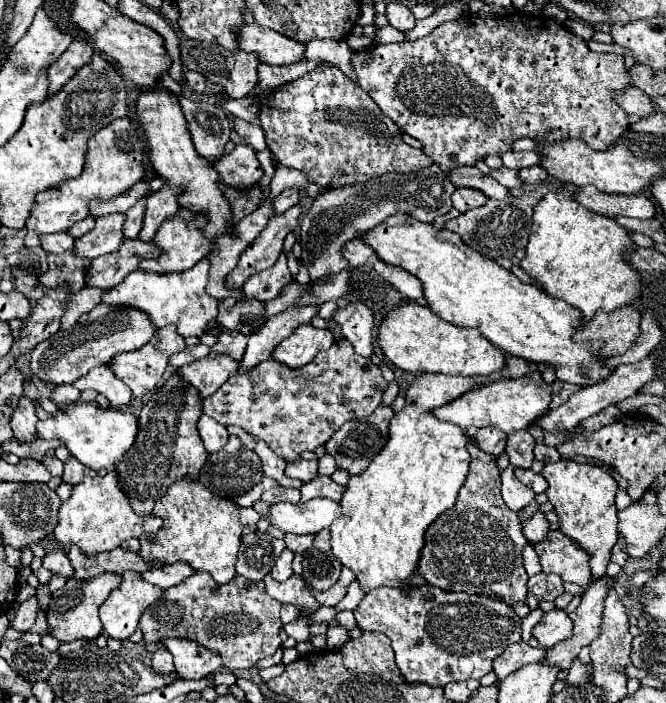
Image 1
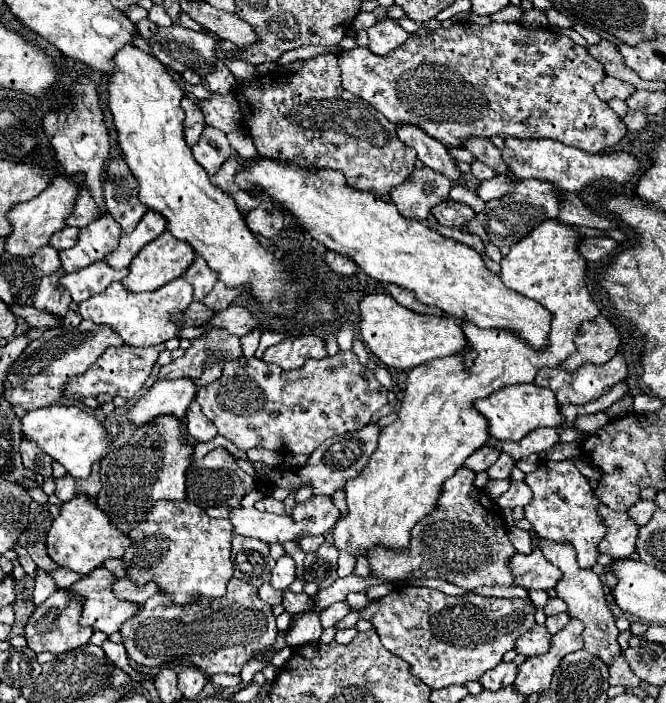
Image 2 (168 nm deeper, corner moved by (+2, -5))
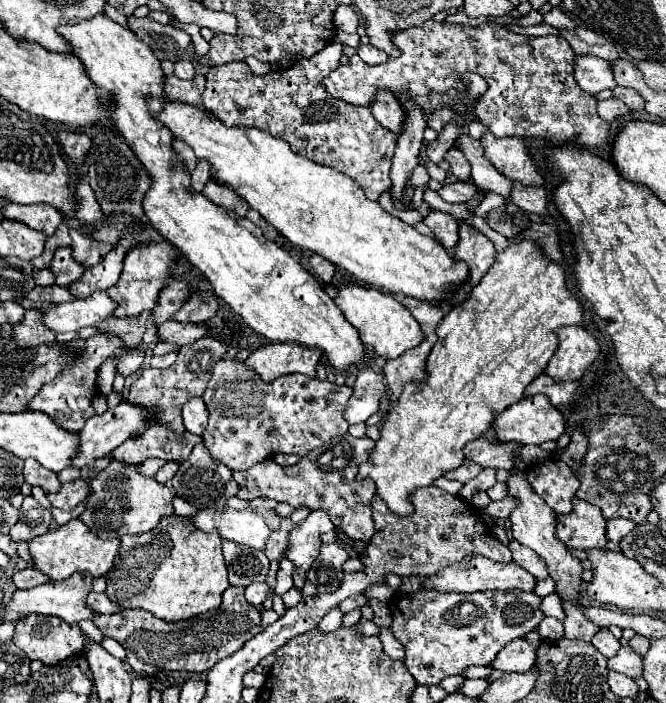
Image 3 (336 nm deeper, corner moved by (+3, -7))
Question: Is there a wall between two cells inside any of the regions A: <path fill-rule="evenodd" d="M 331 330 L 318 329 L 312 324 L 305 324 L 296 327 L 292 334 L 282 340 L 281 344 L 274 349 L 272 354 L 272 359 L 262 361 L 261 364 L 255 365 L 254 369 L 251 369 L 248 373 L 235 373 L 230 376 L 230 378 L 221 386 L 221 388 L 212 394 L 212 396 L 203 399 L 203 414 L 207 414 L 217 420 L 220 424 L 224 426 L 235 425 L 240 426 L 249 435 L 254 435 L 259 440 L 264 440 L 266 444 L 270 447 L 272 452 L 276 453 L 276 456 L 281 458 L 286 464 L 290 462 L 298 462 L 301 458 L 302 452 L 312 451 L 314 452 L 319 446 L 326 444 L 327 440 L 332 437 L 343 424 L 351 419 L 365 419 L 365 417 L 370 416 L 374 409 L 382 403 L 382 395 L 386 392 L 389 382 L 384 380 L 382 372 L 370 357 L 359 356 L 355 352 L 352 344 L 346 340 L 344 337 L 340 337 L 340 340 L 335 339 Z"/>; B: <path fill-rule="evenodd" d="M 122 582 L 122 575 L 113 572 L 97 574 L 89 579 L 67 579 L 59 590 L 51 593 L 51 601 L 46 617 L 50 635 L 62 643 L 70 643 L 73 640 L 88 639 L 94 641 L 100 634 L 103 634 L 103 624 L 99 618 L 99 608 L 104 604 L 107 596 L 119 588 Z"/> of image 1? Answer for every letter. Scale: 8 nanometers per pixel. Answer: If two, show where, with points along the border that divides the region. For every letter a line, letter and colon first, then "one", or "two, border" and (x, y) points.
A: two, border (335, 339), (309, 362), (297, 367), (289, 367), (272, 359)
B: one

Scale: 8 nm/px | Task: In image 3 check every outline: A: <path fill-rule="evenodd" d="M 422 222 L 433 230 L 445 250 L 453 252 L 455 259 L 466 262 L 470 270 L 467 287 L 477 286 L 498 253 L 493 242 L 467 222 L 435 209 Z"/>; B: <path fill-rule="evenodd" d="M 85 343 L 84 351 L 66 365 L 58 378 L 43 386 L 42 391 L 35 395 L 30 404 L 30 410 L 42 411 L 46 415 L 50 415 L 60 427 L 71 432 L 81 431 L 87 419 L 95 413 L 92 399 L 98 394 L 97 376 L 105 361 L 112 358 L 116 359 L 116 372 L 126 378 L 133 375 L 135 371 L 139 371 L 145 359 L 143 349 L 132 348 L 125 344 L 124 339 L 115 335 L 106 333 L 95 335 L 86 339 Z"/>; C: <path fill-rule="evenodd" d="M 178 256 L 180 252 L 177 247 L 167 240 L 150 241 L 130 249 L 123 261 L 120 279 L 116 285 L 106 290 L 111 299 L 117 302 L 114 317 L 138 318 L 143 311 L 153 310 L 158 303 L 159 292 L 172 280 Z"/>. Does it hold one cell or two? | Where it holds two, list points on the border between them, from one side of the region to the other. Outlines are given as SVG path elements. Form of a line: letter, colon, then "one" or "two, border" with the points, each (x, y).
A: two, border (460, 221), (458, 223), (458, 240), (453, 251)
B: one
C: one

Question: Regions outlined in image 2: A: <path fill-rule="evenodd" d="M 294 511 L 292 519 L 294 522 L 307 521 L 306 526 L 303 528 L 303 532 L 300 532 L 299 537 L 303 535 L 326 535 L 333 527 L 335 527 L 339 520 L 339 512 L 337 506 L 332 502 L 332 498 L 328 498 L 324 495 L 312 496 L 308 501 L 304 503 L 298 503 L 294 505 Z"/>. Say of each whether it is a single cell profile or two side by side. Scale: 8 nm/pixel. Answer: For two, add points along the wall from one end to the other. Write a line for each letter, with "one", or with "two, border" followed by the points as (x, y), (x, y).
A: one

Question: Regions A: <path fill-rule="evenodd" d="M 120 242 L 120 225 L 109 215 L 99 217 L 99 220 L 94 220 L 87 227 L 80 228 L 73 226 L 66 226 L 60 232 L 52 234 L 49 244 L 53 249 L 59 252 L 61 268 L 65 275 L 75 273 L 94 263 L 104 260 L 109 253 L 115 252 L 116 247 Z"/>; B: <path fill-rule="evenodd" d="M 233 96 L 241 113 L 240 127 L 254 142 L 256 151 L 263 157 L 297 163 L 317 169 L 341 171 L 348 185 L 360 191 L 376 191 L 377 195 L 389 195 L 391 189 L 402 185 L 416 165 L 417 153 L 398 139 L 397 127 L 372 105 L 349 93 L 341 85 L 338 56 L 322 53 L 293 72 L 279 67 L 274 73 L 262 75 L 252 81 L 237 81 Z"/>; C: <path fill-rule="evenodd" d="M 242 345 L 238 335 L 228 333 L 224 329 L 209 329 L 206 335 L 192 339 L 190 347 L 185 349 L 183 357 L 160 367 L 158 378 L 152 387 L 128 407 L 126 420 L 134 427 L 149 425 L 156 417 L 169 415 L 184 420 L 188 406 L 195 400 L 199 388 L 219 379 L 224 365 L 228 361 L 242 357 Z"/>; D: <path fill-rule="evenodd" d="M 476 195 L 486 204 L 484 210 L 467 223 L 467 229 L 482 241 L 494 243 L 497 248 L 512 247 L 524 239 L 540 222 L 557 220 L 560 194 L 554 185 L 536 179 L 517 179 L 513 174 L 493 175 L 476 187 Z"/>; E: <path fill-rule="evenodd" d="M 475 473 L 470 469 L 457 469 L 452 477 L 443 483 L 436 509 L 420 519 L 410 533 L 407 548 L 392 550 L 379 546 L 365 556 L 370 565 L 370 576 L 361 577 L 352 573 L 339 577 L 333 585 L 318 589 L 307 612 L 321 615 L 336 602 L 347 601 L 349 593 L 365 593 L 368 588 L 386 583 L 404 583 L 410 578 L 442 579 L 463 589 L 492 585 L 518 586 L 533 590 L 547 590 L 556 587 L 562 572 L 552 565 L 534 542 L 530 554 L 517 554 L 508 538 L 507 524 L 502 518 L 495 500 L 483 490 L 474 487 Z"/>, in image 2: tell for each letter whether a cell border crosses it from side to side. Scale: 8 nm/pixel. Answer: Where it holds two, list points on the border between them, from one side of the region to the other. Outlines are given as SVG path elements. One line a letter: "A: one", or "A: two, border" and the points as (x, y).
A: two, border (80, 230), (75, 243), (69, 248), (63, 248), (59, 252)
B: one
C: two, border (159, 380), (184, 376), (199, 387)
D: two, border (504, 176), (507, 176), (512, 181), (511, 189), (485, 203)
E: two, border (516, 554), (507, 562), (515, 585)

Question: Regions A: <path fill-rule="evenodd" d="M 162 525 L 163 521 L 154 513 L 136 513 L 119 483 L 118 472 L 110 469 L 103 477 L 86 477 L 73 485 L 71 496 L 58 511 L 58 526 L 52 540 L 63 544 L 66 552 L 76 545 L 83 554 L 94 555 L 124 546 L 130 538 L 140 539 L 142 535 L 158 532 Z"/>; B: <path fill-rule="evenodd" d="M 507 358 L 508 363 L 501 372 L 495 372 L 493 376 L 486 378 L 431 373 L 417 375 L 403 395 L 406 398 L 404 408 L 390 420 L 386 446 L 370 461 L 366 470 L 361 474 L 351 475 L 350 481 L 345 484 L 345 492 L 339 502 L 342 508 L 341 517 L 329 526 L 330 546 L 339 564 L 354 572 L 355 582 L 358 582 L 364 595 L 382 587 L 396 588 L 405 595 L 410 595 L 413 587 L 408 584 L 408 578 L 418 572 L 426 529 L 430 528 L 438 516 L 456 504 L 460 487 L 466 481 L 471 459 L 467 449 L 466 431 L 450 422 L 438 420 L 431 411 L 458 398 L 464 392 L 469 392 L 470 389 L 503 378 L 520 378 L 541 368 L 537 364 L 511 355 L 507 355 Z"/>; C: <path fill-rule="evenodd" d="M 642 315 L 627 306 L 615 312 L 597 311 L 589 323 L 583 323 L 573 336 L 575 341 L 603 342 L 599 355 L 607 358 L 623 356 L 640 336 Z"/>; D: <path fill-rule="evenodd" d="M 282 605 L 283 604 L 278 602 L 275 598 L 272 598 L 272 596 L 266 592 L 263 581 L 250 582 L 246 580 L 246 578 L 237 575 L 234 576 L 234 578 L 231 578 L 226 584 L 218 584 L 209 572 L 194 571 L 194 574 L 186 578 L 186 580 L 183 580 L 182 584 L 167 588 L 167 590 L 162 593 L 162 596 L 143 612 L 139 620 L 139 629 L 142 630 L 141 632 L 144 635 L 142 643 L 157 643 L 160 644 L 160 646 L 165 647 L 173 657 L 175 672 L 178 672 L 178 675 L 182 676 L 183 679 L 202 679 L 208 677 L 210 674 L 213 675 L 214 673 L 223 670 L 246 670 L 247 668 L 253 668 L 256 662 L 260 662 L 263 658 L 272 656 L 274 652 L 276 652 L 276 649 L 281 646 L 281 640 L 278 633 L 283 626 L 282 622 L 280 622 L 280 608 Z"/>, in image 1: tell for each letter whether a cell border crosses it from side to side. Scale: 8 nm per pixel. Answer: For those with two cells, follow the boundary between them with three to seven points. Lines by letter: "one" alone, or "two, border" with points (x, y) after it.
A: one
B: one
C: one
D: two, border (159, 643), (169, 636), (172, 638), (191, 639), (216, 651), (221, 656), (224, 669)

